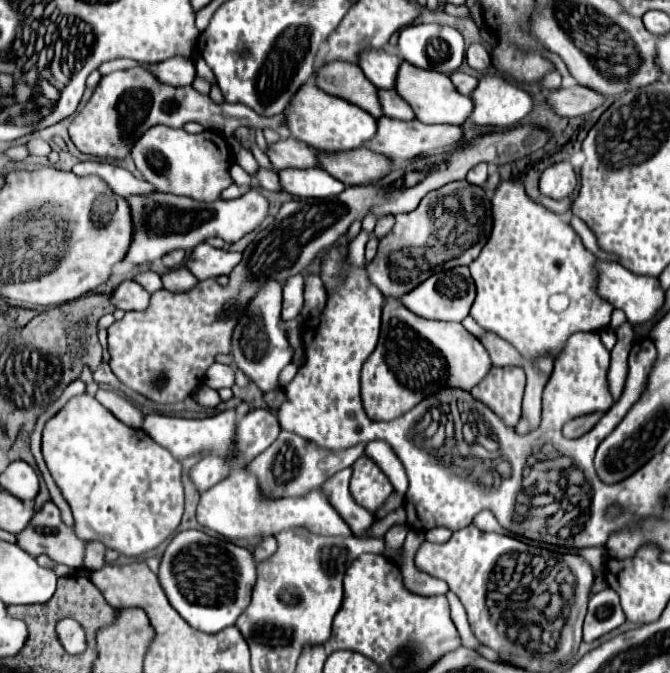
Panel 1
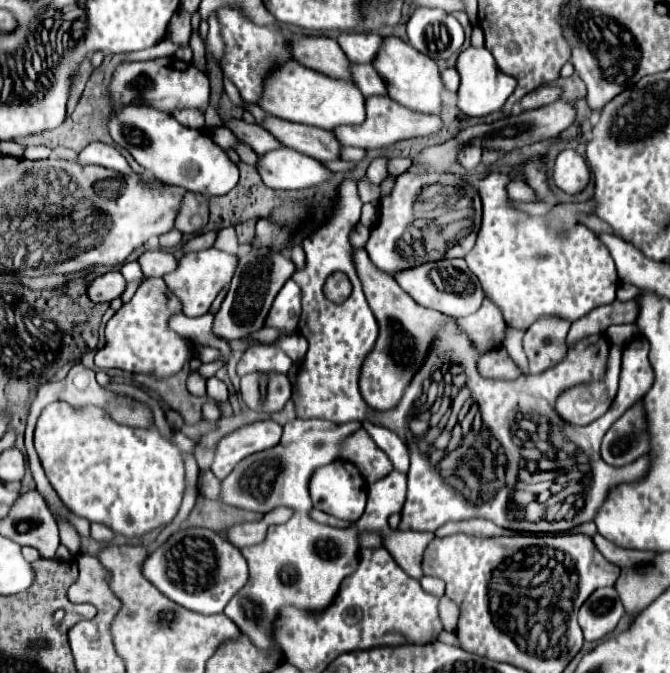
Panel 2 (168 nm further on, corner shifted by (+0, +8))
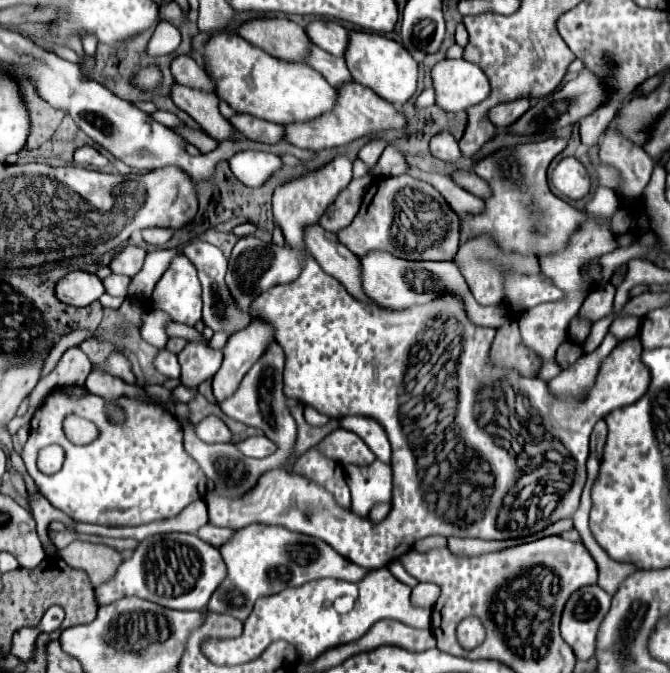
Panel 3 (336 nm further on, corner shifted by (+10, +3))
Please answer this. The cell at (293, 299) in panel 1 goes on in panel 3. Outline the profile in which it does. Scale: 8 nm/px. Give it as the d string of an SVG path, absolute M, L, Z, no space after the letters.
M253 318L251 326L233 334L223 348L223 362L217 374L213 376L213 396L217 404L229 398L241 378L249 372L253 362L267 350L267 344L273 342L273 328L265 322Z

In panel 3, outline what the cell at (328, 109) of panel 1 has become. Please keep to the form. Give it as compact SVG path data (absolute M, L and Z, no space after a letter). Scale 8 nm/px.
M217 32L203 46L203 68L215 82L215 94L235 112L245 112L269 122L291 124L321 116L333 108L335 88L317 70L299 62L283 62L237 34Z

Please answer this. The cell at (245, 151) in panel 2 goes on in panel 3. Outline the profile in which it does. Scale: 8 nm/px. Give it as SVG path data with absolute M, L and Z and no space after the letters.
M177 126L177 128L173 128L173 132L179 134L181 138L185 138L187 142L191 142L193 146L197 146L201 152L211 152L217 146L217 142L211 136L207 136L203 130L193 130L189 126Z

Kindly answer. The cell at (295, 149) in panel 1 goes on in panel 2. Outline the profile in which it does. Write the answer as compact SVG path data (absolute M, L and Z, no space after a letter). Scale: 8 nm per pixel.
M233 119L233 121L229 121L227 123L227 127L245 143L245 145L249 145L255 153L259 153L259 155L265 155L265 153L269 153L269 151L273 151L273 149L279 149L279 147L283 147L281 145L281 141L277 141L267 129L263 129L261 125L247 125L245 121L237 121L237 119Z

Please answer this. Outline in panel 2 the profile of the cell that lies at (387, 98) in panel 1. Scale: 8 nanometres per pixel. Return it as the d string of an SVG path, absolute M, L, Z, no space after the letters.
M353 63L353 73L355 73L355 85L365 97L373 95L387 95L385 81L379 77L373 65L355 65Z

